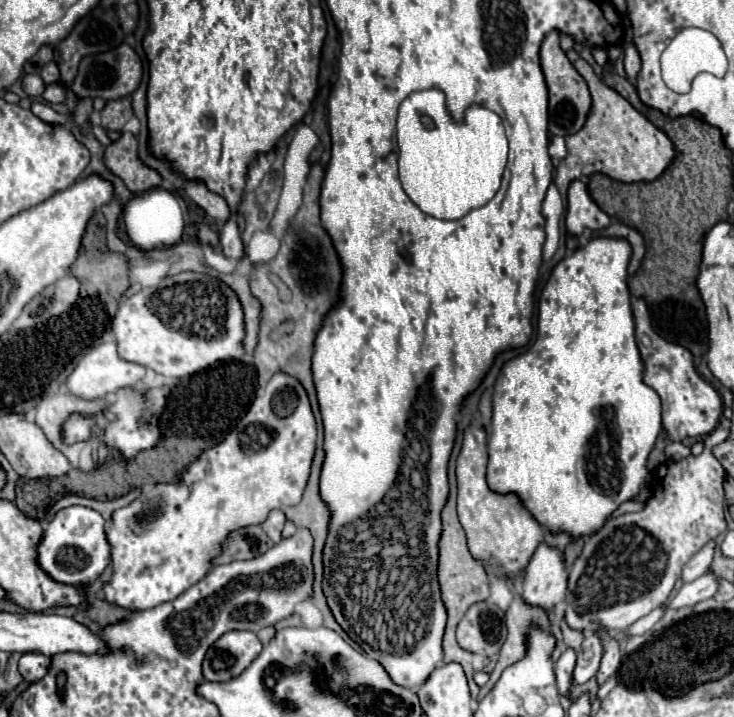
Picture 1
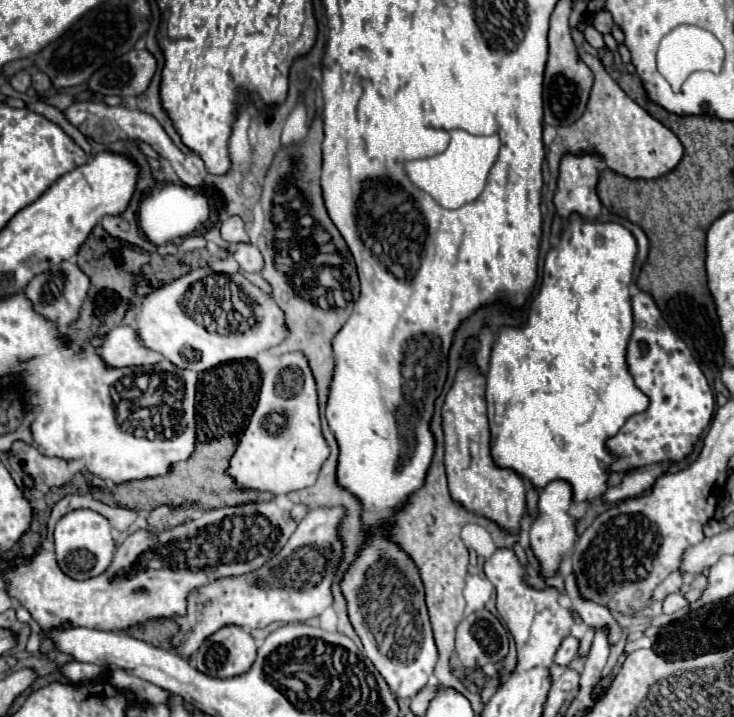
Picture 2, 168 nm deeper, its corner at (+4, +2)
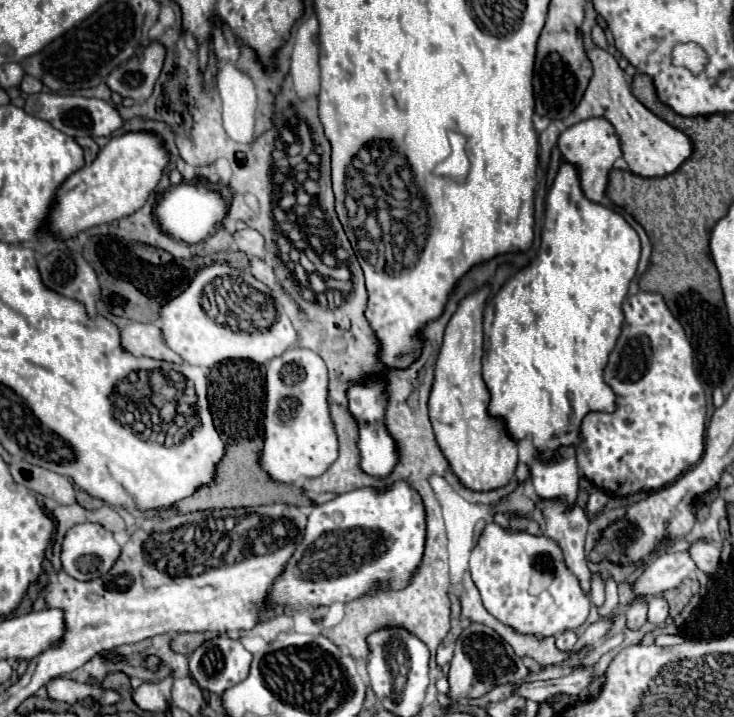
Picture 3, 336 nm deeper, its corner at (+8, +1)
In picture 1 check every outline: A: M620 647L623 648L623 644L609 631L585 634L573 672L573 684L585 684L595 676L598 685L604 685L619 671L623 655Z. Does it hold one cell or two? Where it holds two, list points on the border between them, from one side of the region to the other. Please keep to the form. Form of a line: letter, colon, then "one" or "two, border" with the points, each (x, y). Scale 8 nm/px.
A: two, border (599, 634), (603, 644), (603, 655), (595, 675)

